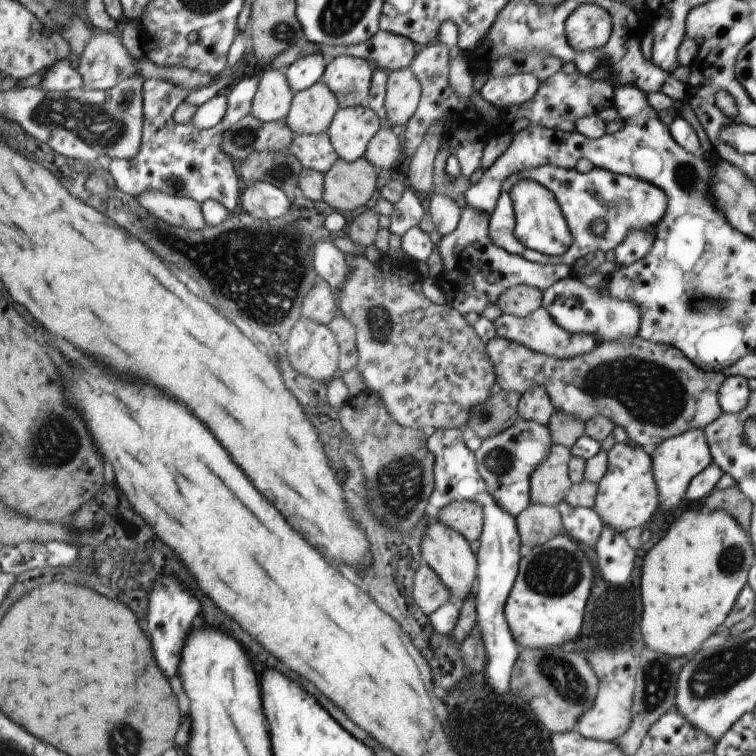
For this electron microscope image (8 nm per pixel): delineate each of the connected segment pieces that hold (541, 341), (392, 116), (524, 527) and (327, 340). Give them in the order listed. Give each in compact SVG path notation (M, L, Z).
M541 307L526 317L516 317L501 313L492 323L495 327L497 337L503 337L508 341L516 342L536 353L543 353L544 355L563 360L585 355L596 343L595 338L591 335L584 335L583 333L571 334L567 332L567 330L561 328L561 326L549 316L549 313Z
M409 70L392 71L386 78L385 114L393 127L402 129L416 109L420 84Z
M531 503L529 508L517 516L518 536L522 544L534 547L549 542L557 532L561 533L561 519L553 505L538 505Z
M302 317L294 326L289 356L297 372L313 380L333 378L337 370L337 338L327 325Z

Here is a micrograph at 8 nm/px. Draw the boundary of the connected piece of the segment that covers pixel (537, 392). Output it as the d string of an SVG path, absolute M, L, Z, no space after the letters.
M534 386L520 394L517 407L519 418L546 425L553 411L544 388Z

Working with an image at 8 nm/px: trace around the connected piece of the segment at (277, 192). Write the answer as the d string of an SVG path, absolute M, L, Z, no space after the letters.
M259 181L246 187L243 208L253 220L278 222L291 212L292 201L282 188L269 181Z

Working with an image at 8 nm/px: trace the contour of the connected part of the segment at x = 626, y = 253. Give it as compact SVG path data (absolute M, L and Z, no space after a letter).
M655 226L629 232L614 248L614 262L619 265L630 265L642 259L649 252L655 233Z

